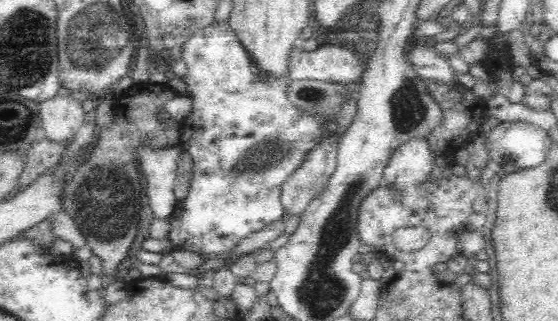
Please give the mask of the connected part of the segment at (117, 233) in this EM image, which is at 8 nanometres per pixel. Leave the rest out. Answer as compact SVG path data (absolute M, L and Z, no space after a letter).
M145 79L130 85L125 91L118 93L111 107L113 122L108 127L98 128L96 143L87 154L87 159L80 163L74 173L71 174L62 193L62 211L67 212L76 222L78 229L82 232L87 246L92 253L102 260L103 273L110 281L115 280L120 262L128 256L128 251L136 238L140 217L140 196L142 196L142 186L140 186L140 174L136 167L135 154L136 146L141 141L148 141L154 147L167 148L176 145L181 135L181 121L174 122L172 126L166 126L160 122L158 112L164 109L164 104L172 100L178 94L167 83L152 83Z

